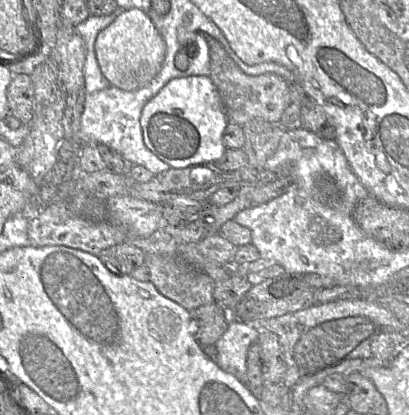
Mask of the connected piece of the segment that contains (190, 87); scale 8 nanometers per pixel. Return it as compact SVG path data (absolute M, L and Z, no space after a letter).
M209 76L170 80L144 106L140 125L146 147L171 168L217 162L226 151L223 132L228 124L219 93Z

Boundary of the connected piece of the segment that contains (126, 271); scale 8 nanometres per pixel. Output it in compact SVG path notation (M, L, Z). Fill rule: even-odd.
M129 243L103 249L97 256L106 268L116 275L130 275L145 262L145 253Z

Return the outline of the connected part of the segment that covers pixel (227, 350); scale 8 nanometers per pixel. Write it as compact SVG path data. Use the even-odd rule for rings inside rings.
M232 320L225 333L216 342L217 366L245 385L246 359L249 346L257 342L260 331L245 322Z

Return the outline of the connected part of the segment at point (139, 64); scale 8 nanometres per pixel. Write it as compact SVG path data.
M137 8L123 10L97 36L97 61L110 85L125 91L138 90L158 74L166 55L165 42L149 15Z

